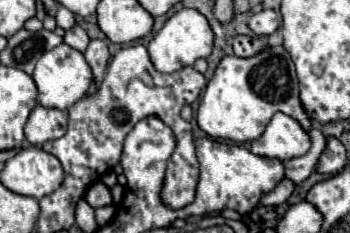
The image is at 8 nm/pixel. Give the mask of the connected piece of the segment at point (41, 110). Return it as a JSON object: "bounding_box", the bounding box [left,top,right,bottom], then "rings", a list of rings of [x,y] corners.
{"bounding_box":[25,104,67,146],"rings":[[[41,104],[35,106],[31,118],[25,124],[25,138],[37,146],[49,140],[57,140],[65,132],[67,132],[67,112],[45,108]]]}

